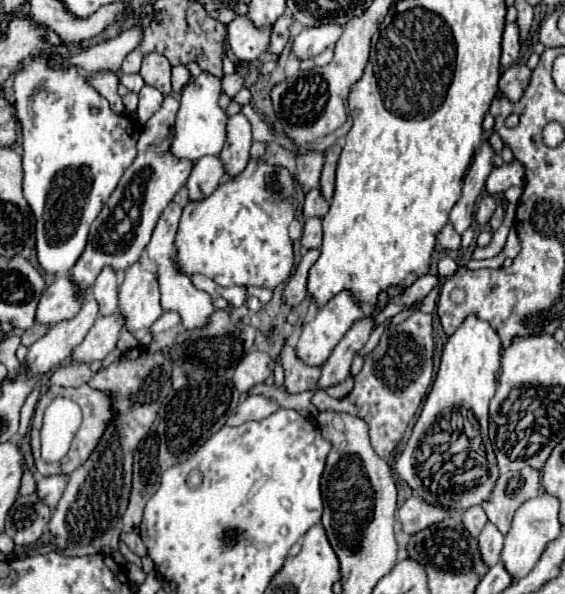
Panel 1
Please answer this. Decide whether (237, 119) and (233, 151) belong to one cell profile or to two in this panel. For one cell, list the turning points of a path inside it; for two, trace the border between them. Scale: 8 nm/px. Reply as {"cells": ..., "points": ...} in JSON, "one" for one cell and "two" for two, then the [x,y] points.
{"cells":"one","points":[[235,148]]}

